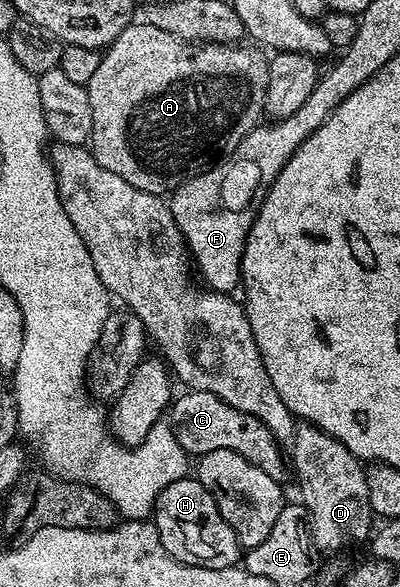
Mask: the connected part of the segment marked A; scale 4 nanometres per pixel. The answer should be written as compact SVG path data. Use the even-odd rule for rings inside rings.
M132 23L125 31L121 31L121 35L117 35L117 39L112 45L107 46L97 63L97 71L94 73L93 79L89 79L86 87L89 95L89 111L93 111L93 127L89 145L97 163L101 163L101 167L113 171L113 175L121 175L121 179L125 179L125 183L133 183L133 187L137 187L141 191L167 195L174 191L181 182L187 181L193 175L205 172L216 161L231 154L237 147L237 143L241 143L244 135L260 124L265 113L265 95L269 87L269 57L262 48L251 43L240 45L191 44L178 38L177 35L163 31L160 27L148 23L141 23L141 25Z

